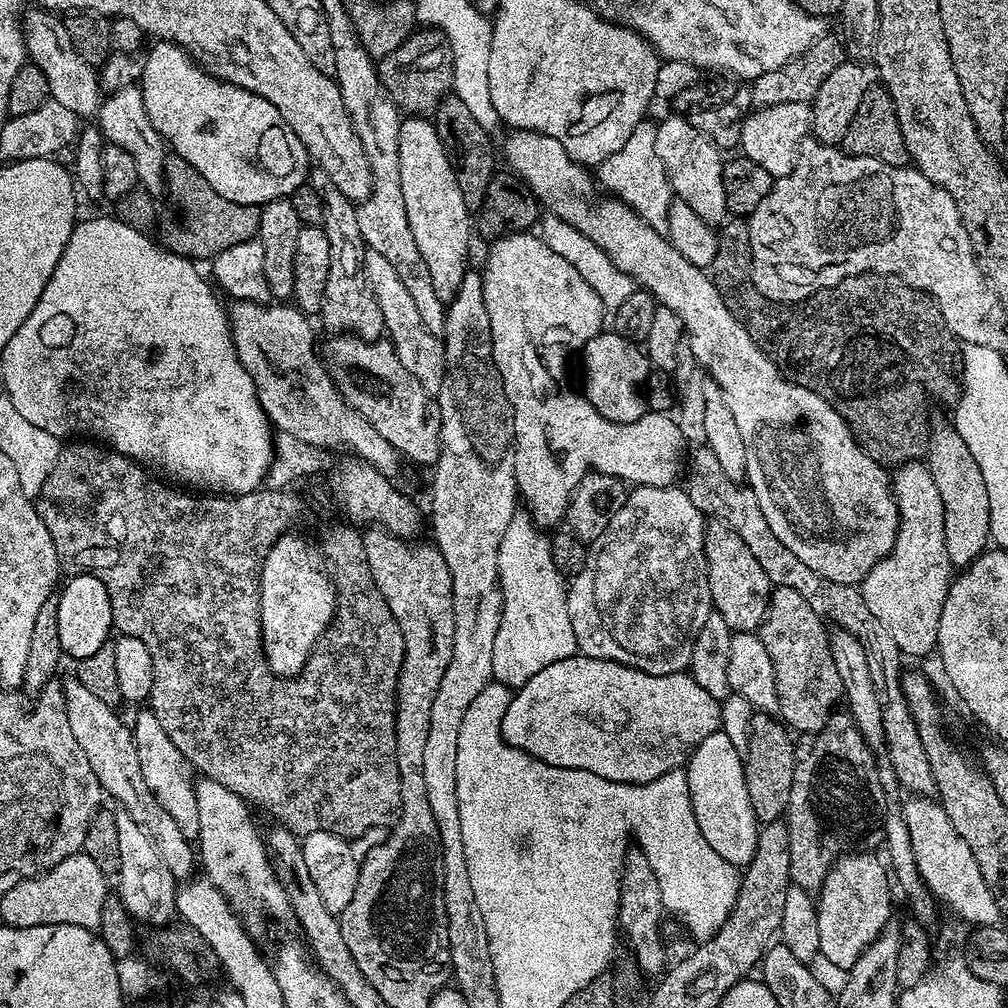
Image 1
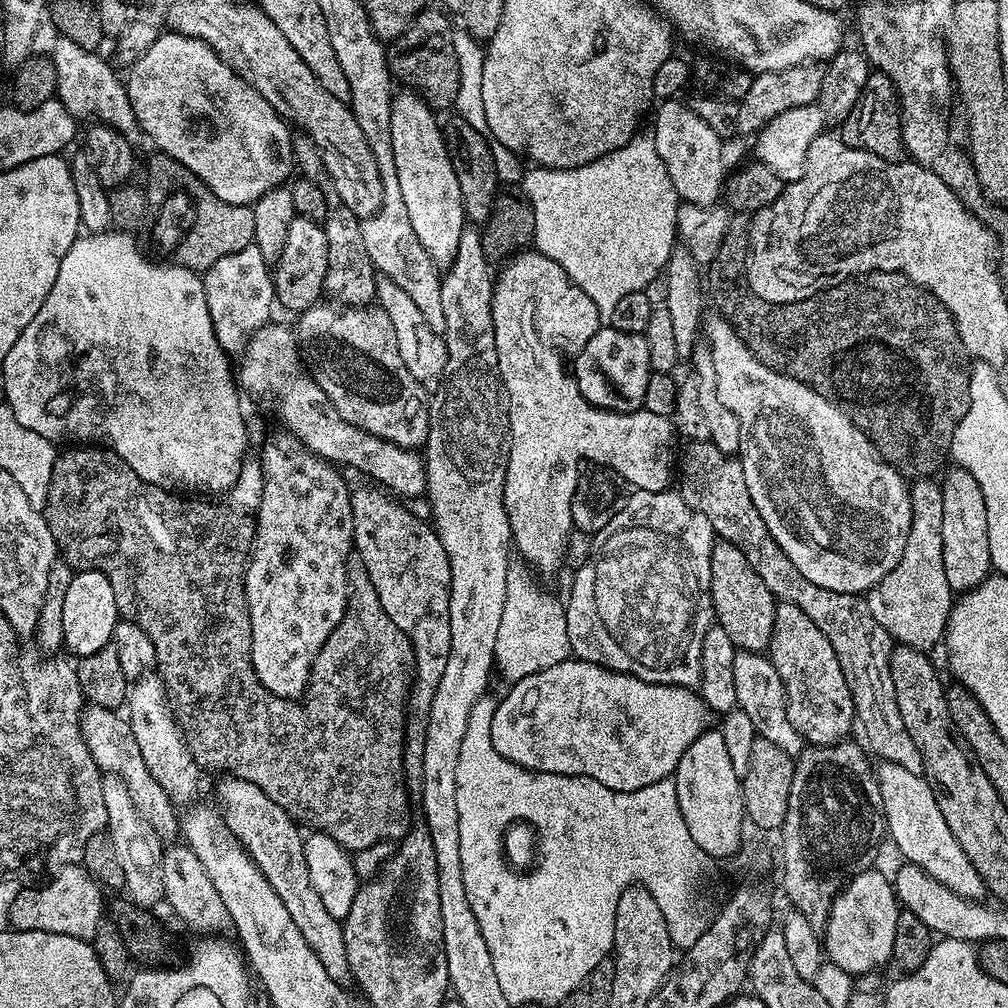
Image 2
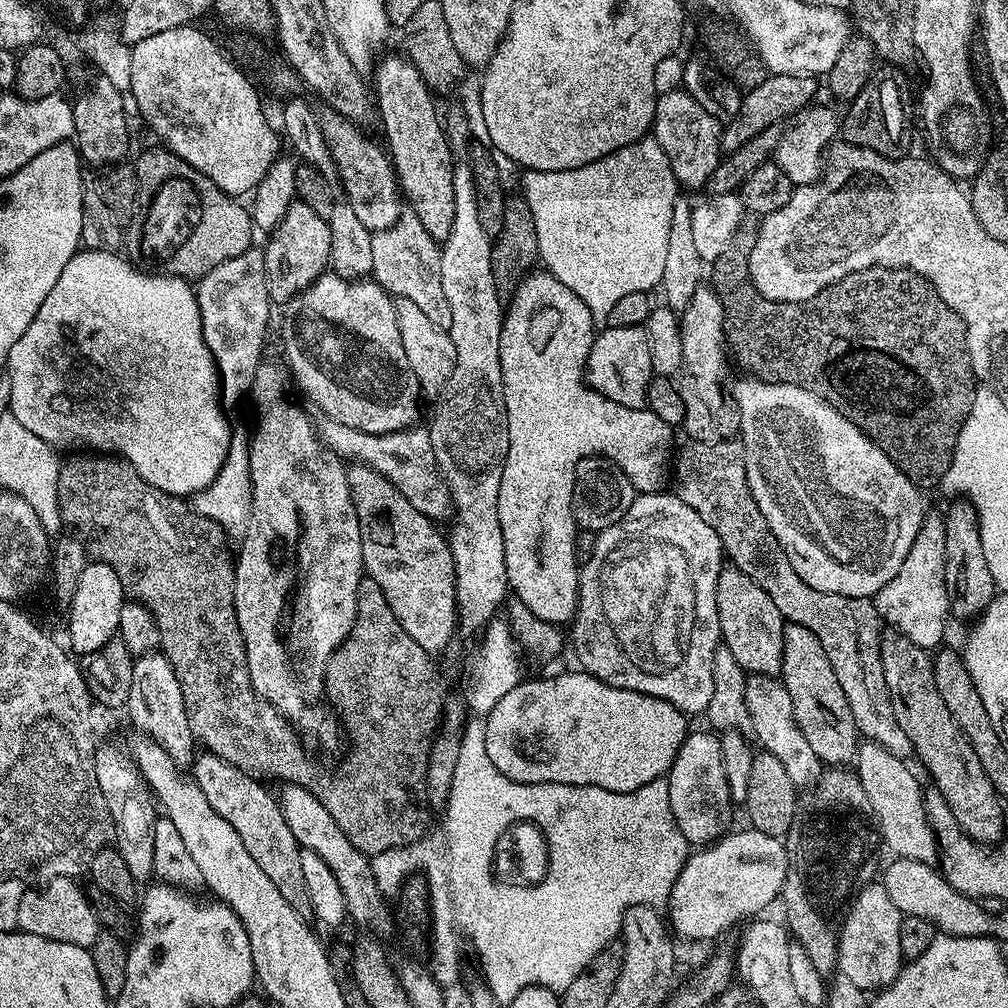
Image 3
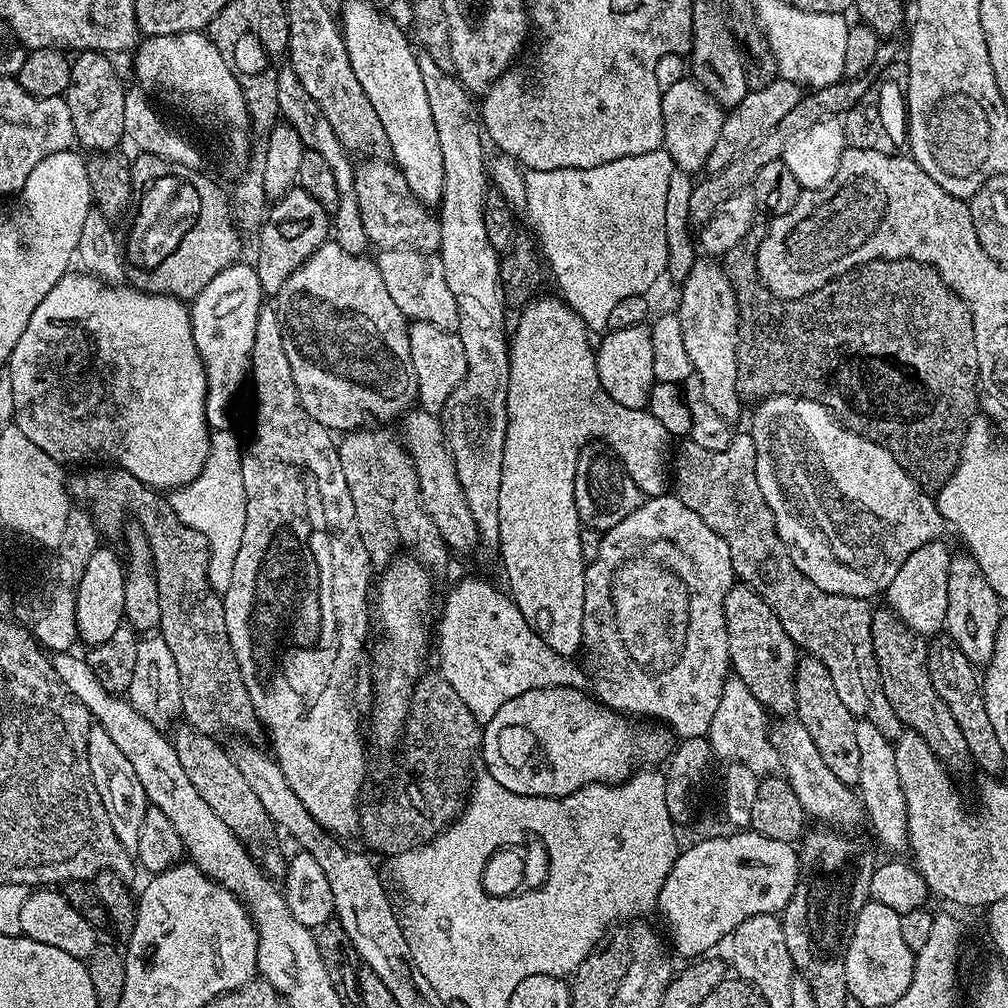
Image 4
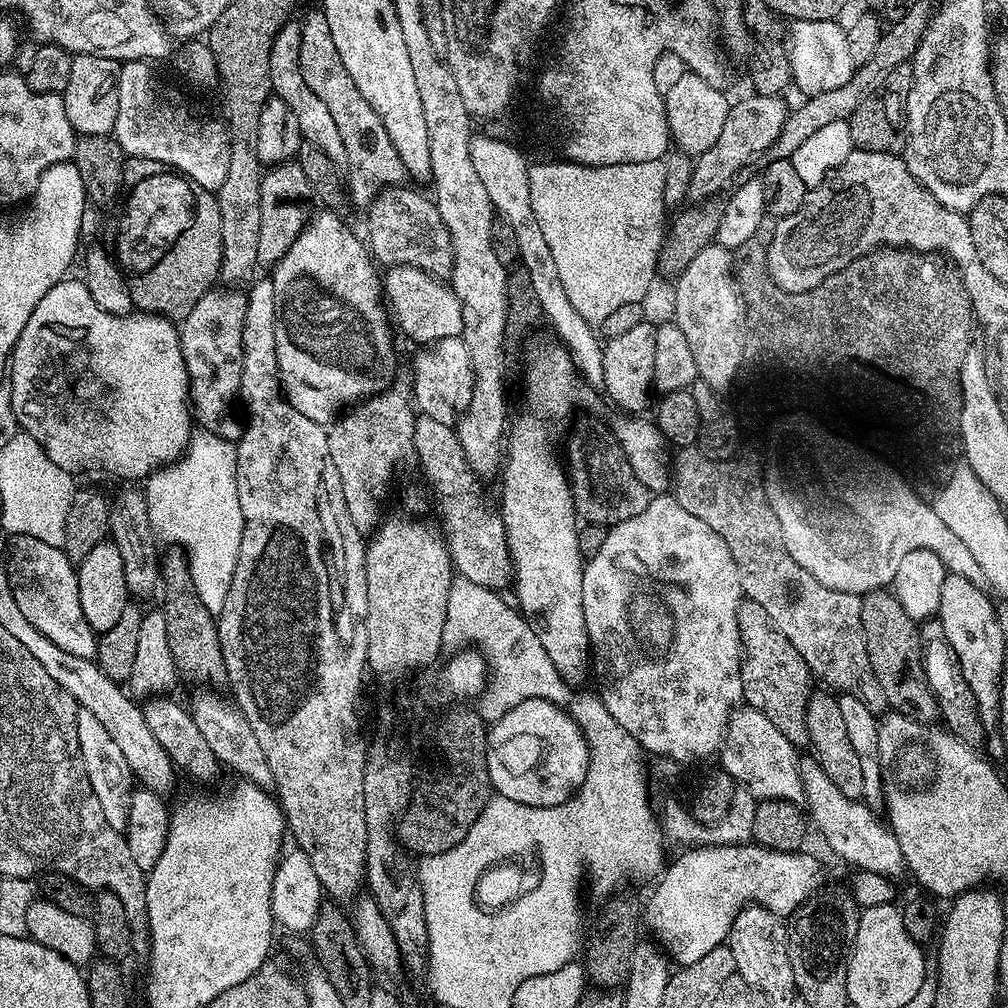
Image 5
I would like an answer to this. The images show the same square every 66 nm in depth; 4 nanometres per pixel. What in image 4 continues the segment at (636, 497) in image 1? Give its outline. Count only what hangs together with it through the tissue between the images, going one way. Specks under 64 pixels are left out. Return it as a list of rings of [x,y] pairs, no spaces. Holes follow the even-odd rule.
[[[665,494],[662,496],[653,496],[645,499],[641,503],[638,510],[634,510],[634,514],[630,514],[626,518],[622,518],[622,522],[618,522],[618,526],[607,529],[600,537],[600,553],[598,558],[594,558],[584,569],[584,609],[582,610],[582,634],[584,635],[584,642],[582,645],[583,651],[588,651],[588,664],[586,663],[587,671],[590,673],[590,684],[594,689],[596,687],[595,695],[599,697],[603,703],[610,708],[615,708],[618,712],[631,714],[636,718],[647,718],[652,722],[659,722],[661,725],[667,726],[677,737],[689,740],[695,736],[707,737],[708,727],[710,722],[714,722],[714,712],[718,710],[718,702],[722,702],[722,686],[727,682],[730,675],[730,665],[732,659],[730,658],[730,650],[728,649],[728,634],[726,632],[726,614],[724,613],[724,603],[726,602],[726,594],[732,588],[734,583],[734,573],[732,570],[732,559],[730,558],[730,546],[726,546],[726,542],[714,530],[710,530],[710,526],[706,526],[706,522],[702,522],[702,518],[698,518],[698,514],[694,514],[694,510],[687,508],[685,504],[680,501],[675,494]]]

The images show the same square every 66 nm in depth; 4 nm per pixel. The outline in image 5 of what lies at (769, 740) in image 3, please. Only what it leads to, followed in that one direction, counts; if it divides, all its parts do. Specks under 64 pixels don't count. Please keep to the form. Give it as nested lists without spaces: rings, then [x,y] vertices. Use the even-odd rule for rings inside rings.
[[[815,758],[801,759],[800,777],[807,815],[814,828],[816,823],[817,830],[824,835],[824,840],[834,855],[841,856],[846,863],[853,864],[853,869],[862,872],[873,872],[889,878],[905,875],[906,865],[898,846],[898,838],[894,838],[892,829],[886,826],[881,817],[880,820],[876,817],[877,813],[873,809],[860,800],[846,798],[846,794],[842,794],[842,790],[838,790],[838,786],[834,786],[834,782],[826,778],[826,770],[822,770]]]

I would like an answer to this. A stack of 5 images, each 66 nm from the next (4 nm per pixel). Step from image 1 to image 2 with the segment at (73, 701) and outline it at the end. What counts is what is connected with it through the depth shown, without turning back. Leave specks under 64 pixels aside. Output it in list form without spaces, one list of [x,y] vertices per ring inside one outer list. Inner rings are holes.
[[[88,706],[80,714],[80,729],[84,735],[86,746],[94,758],[94,762],[100,767],[101,773],[119,778],[126,786],[126,790],[130,790],[130,798],[134,798],[136,809],[150,822],[150,826],[154,826],[161,841],[171,841],[175,837],[172,835],[175,832],[177,835],[182,828],[177,805],[172,803],[166,790],[162,790],[162,786],[158,786],[158,782],[154,782],[154,774],[150,774],[150,770],[146,770],[146,762],[142,762],[142,753],[138,750],[134,730],[128,725],[127,719],[119,711],[111,708]]]

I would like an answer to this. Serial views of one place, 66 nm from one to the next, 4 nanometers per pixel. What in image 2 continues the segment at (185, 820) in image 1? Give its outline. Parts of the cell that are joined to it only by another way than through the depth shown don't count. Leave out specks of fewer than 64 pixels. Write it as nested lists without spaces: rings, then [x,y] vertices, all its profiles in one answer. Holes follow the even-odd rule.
[[[146,671],[129,687],[126,719],[134,730],[134,738],[138,742],[138,750],[142,753],[142,762],[146,762],[146,770],[154,774],[154,782],[158,782],[158,786],[166,790],[173,804],[191,805],[195,801],[192,799],[200,792],[202,769],[186,746],[184,733],[176,723],[176,717],[172,715],[172,706],[168,702],[168,691],[164,689],[164,681],[155,671]]]

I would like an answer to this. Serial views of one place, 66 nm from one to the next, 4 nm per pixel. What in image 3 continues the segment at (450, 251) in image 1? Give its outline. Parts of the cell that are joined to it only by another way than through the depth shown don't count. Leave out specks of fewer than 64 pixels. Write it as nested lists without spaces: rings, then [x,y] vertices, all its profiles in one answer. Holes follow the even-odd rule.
[[[388,56],[379,61],[374,68],[376,76],[376,92],[374,88],[374,108],[380,111],[380,120],[384,123],[384,136],[388,139],[387,151],[390,153],[392,167],[396,169],[396,179],[400,181],[401,193],[410,203],[411,211],[416,213],[418,222],[430,234],[433,240],[442,242],[450,234],[450,226],[454,226],[454,182],[452,170],[454,153],[448,147],[446,128],[442,116],[436,113],[433,93],[411,60],[400,56]]]

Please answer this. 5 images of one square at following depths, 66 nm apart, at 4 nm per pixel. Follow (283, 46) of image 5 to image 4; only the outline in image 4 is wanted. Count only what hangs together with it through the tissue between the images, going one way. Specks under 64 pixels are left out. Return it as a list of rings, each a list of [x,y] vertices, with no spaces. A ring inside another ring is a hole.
[[[290,66],[280,68],[278,74],[278,106],[280,116],[294,130],[298,130],[298,138],[302,138],[305,149],[309,152],[322,154],[322,158],[334,173],[334,182],[338,182],[338,210],[334,213],[334,243],[342,246],[347,252],[364,254],[369,251],[366,226],[362,226],[362,214],[358,214],[358,198],[354,190],[354,160],[347,148],[342,146],[338,134],[334,134],[334,126],[326,122],[326,114],[318,110],[318,102],[310,98],[310,94],[303,88],[302,82],[298,82],[298,74]]]

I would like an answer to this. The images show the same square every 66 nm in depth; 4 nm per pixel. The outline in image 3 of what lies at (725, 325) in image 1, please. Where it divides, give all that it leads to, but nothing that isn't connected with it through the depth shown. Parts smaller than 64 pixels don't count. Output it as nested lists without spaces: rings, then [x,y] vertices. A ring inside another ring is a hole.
[[[747,379],[736,380],[733,384],[731,381],[730,384],[730,395],[735,400],[740,415],[738,439],[744,446],[746,478],[754,494],[754,502],[758,502],[758,510],[762,510],[762,518],[766,518],[774,538],[778,538],[784,553],[790,558],[790,566],[794,566],[798,578],[814,586],[814,590],[842,594],[850,598],[875,597],[876,592],[882,590],[882,586],[886,586],[886,582],[890,582],[894,574],[898,574],[902,562],[906,562],[906,554],[910,554],[910,546],[914,546],[914,538],[918,538],[918,530],[926,515],[924,500],[920,497],[923,496],[921,489],[917,488],[913,480],[906,478],[906,474],[902,474],[900,467],[862,429],[854,426],[850,418],[834,410],[834,406],[830,406],[810,390],[802,390],[793,384],[771,384],[769,380]]]

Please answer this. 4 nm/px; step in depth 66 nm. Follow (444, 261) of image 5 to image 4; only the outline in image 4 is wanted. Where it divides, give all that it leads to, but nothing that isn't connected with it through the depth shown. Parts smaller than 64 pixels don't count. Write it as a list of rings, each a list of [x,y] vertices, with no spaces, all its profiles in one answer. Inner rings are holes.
[[[365,159],[355,165],[354,190],[358,198],[358,214],[366,226],[369,245],[377,249],[417,248],[419,252],[440,251],[440,222],[406,186],[406,178],[395,164],[383,160]]]

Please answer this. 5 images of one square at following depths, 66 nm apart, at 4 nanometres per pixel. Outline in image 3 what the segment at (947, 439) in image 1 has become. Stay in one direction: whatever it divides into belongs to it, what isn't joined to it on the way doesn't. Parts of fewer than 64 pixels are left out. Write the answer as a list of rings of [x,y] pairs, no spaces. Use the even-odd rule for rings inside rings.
[[[956,498],[951,501],[948,512],[943,513],[946,526],[946,590],[953,617],[979,617],[987,604],[998,594],[990,566],[986,566],[986,554],[982,554],[980,519],[976,507],[968,500]]]

